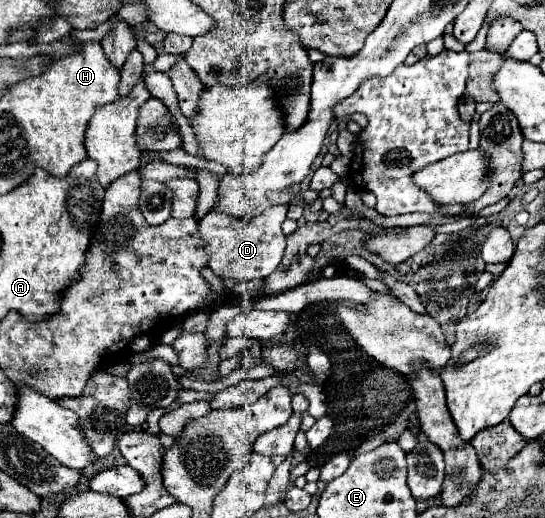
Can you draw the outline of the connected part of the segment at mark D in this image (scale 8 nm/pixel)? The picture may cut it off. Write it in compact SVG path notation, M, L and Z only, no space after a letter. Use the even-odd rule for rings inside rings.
M278 204L268 210L264 210L260 216L252 218L250 222L246 220L236 220L236 216L228 216L224 212L216 212L214 208L198 222L200 236L206 242L206 252L210 256L208 266L214 270L216 276L220 278L234 278L234 280L254 280L254 278L266 278L282 260L284 248L286 248L286 236L282 232L282 222L286 220L288 204Z

